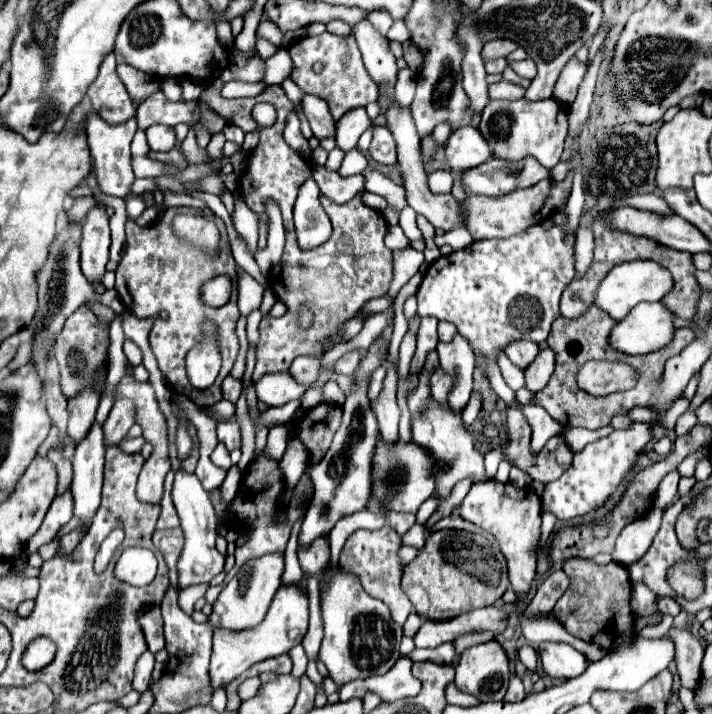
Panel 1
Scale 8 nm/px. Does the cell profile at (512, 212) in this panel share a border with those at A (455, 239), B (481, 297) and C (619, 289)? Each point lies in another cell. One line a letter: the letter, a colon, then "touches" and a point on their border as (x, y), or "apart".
A: touches (468, 231)
B: touches (505, 237)
C: apart

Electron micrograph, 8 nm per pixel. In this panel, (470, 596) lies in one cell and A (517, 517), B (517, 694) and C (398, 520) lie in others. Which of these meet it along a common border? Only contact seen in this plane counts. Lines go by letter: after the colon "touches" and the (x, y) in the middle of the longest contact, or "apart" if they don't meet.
A: touches (507, 573)
B: apart
C: apart

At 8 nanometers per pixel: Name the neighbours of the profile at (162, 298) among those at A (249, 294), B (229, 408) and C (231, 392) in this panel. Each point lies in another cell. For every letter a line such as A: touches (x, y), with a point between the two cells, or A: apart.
A: touches (236, 292)
B: touches (214, 403)
C: touches (221, 385)

